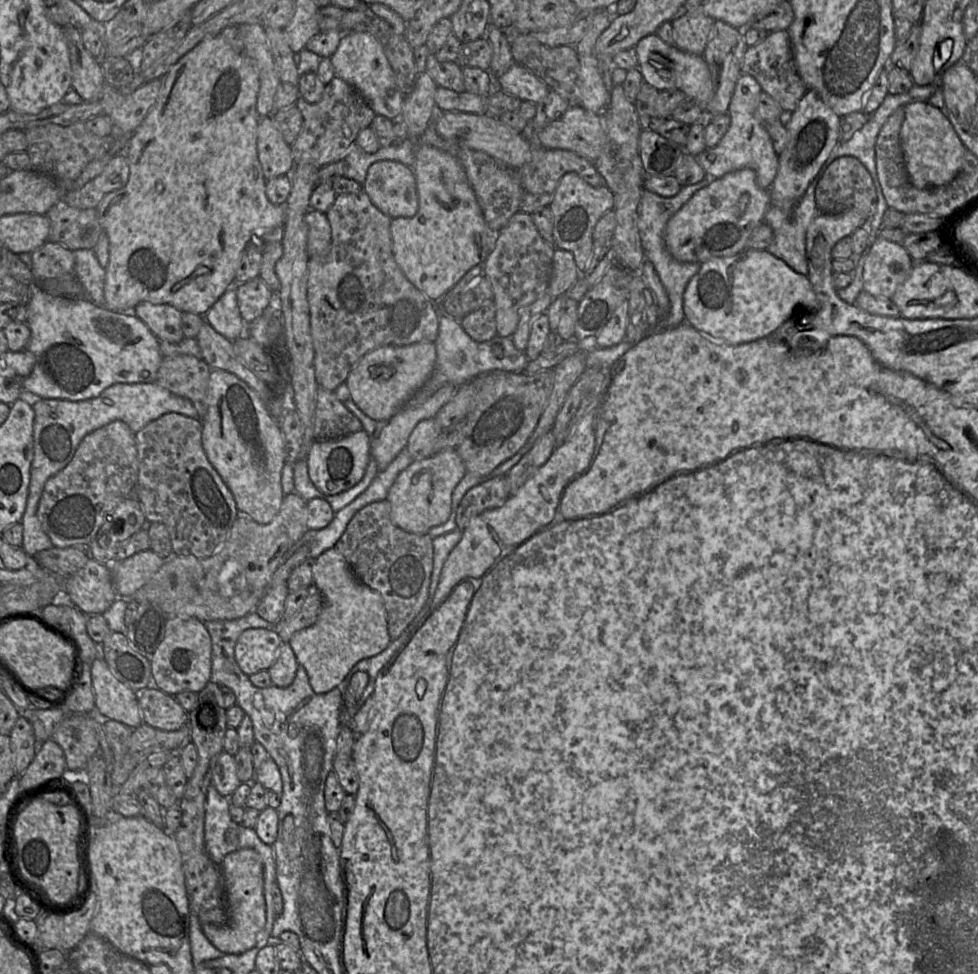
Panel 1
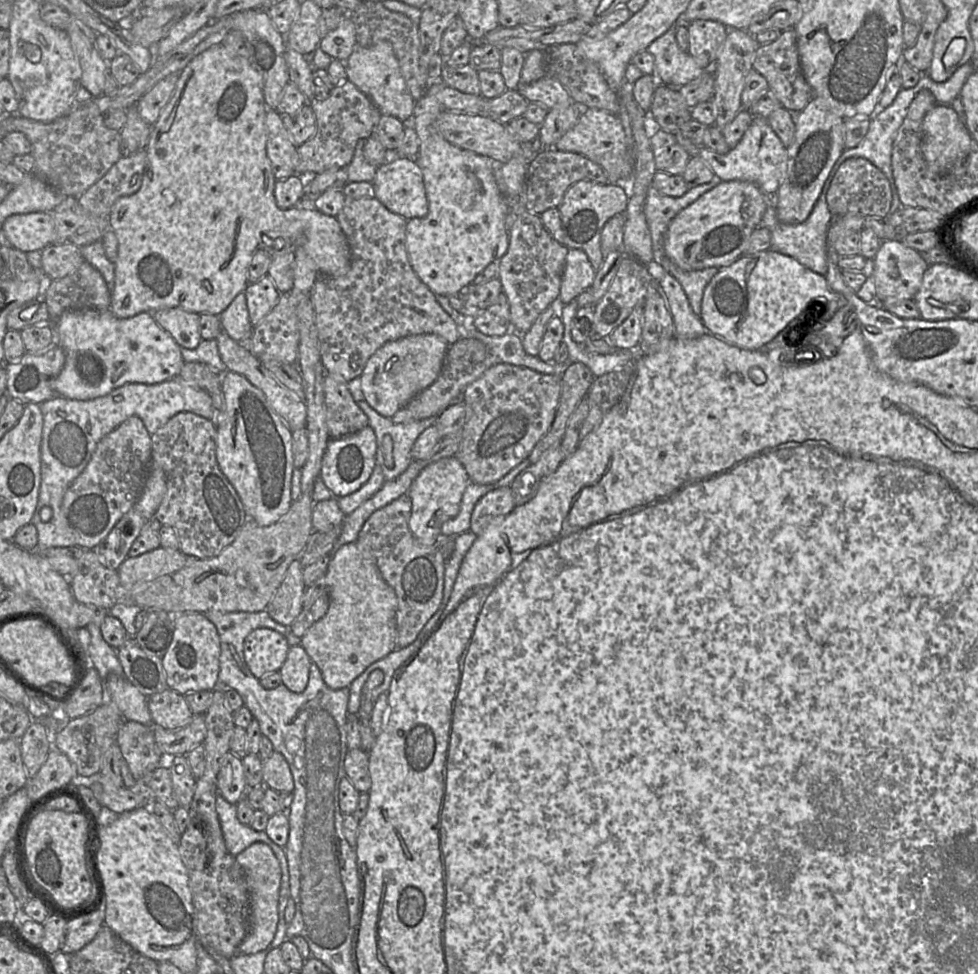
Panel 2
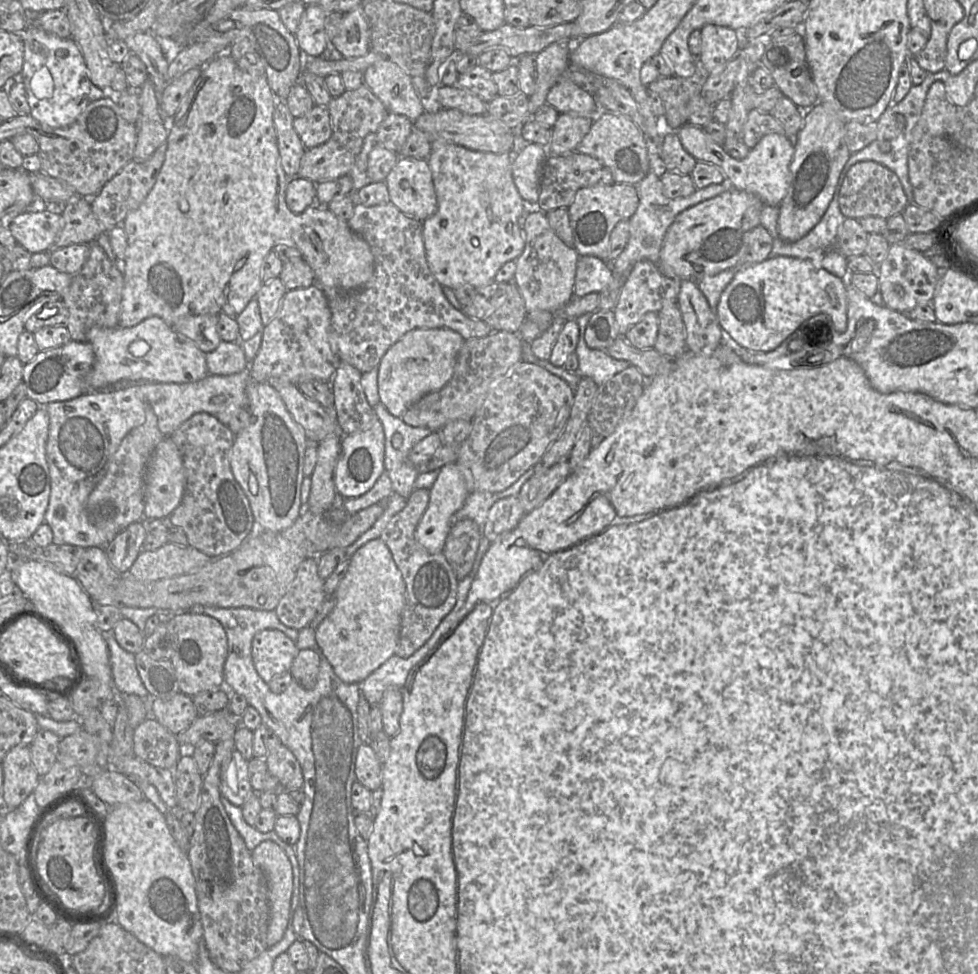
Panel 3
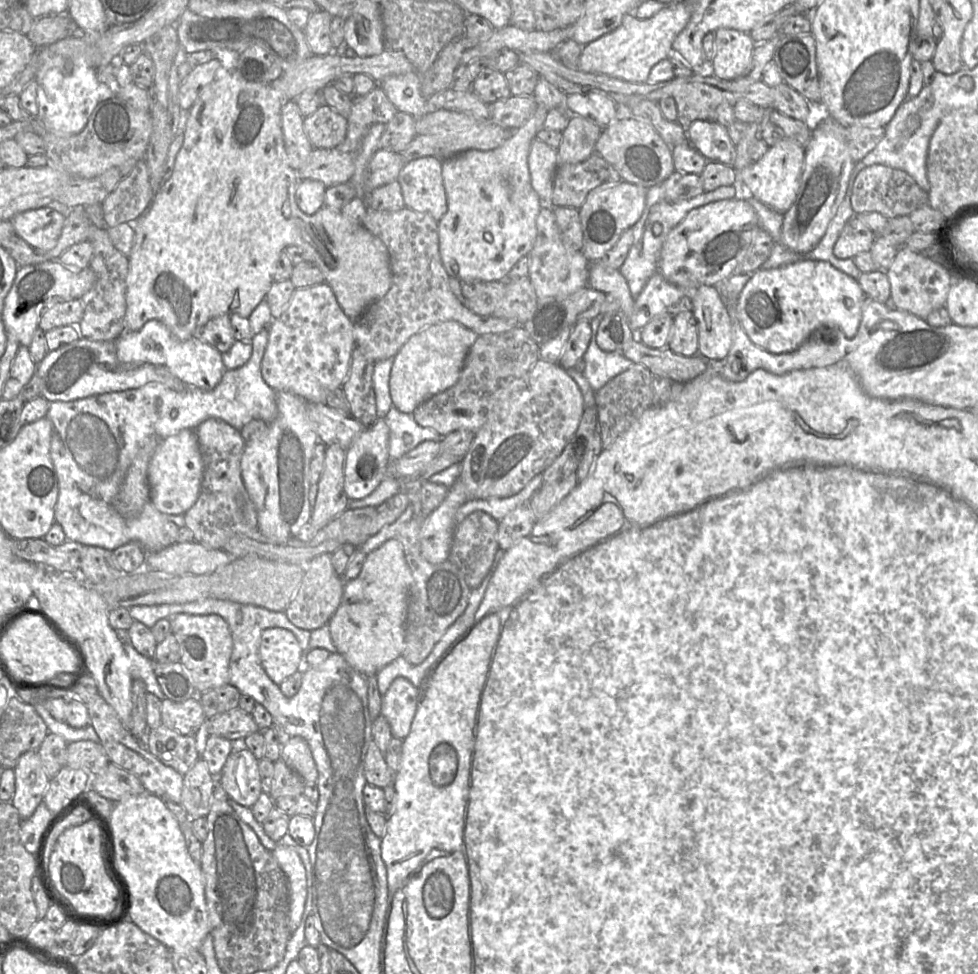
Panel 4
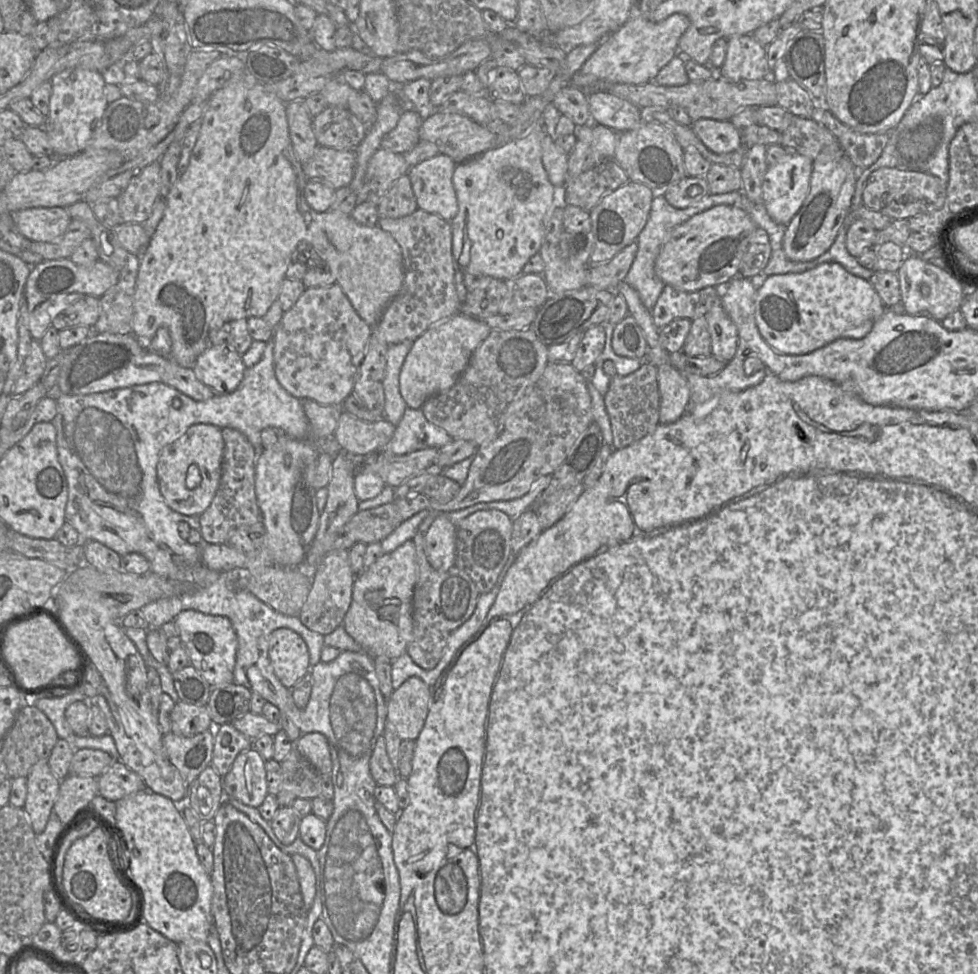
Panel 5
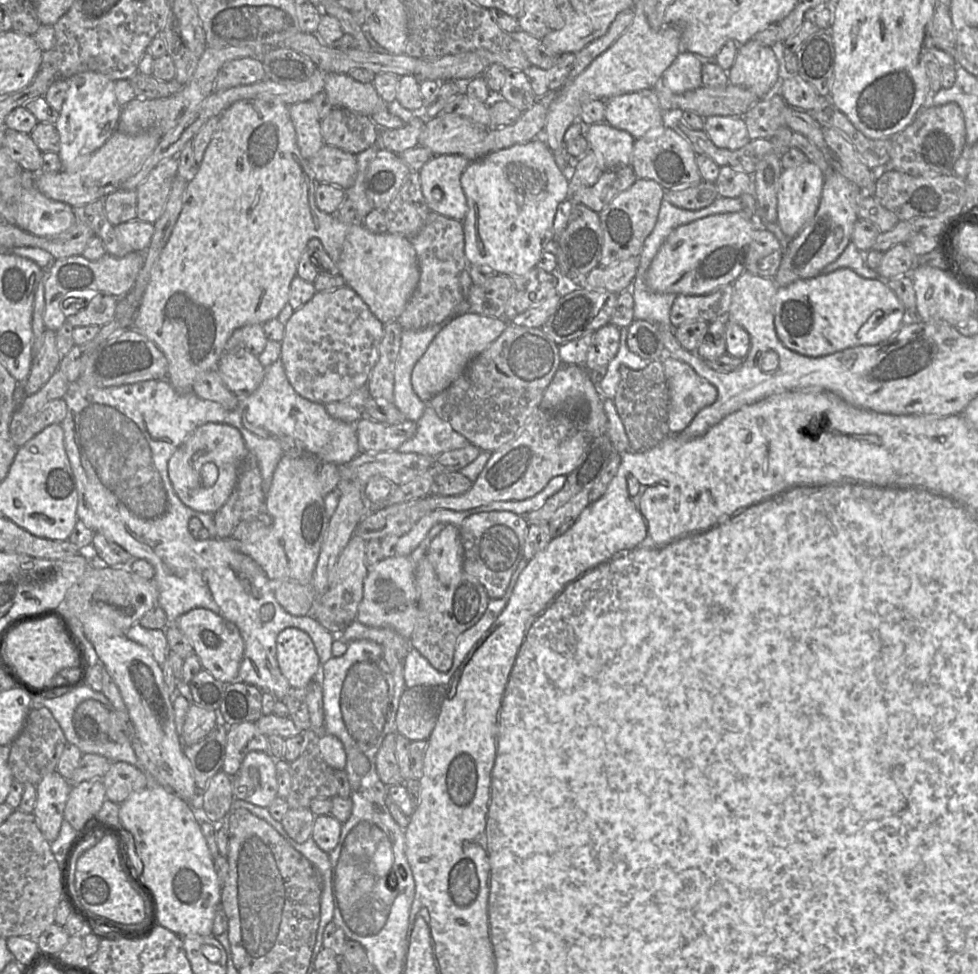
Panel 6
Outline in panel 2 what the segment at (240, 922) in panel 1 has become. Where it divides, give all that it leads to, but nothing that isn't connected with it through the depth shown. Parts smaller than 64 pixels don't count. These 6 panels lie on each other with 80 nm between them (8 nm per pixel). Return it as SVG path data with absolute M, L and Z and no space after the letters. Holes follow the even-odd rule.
M255 842L235 856L238 865L249 880L250 908L248 932L238 947L238 954L249 955L268 948L275 936L278 924L278 905L281 886L281 866L272 849L263 842Z

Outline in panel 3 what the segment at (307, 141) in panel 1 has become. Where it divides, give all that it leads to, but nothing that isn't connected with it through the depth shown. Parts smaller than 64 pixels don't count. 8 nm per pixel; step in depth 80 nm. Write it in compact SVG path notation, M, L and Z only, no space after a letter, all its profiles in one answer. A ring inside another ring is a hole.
M366 85L355 90L346 90L341 95L333 97L326 107L330 116L331 137L321 145L306 149L296 175L314 183L349 175L361 151L364 138L369 133L376 132L389 114L381 100Z

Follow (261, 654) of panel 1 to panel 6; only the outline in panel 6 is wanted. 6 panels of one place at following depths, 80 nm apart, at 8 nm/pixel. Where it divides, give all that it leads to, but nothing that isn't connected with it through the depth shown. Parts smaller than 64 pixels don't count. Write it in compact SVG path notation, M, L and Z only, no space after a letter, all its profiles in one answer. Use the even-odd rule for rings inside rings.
M286 628L278 634L276 657L292 688L306 688L318 677L322 666L311 638L296 628Z

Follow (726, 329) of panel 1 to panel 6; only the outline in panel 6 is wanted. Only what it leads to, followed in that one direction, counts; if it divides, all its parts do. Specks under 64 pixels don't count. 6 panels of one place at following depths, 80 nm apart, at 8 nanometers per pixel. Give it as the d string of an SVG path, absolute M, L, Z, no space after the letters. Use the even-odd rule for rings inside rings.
M849 268L836 269L831 272L822 272L813 278L797 280L785 287L778 287L773 298L774 325L778 338L788 349L808 357L821 357L833 354L841 350L845 350L847 348L861 345L879 344L890 338L895 332L900 329L900 327L904 324L905 312L906 309L904 308L903 304L899 301L894 292L889 288L885 280L880 277L877 279L866 279Z

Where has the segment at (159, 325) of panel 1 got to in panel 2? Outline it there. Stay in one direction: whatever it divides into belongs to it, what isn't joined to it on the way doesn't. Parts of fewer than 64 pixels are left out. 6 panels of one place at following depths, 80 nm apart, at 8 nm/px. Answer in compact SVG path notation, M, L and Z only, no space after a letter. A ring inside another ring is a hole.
M169 308L152 313L155 321L182 348L194 349L203 340L199 331L200 315L180 308Z

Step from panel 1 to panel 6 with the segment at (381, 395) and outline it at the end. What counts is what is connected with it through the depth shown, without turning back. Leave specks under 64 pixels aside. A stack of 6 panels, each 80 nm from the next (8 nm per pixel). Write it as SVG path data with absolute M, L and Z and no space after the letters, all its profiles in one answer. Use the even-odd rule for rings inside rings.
M473 312L453 316L429 344L426 352L415 364L411 384L416 395L424 402L449 388L464 371L470 360L484 351L506 329L504 318L494 318Z

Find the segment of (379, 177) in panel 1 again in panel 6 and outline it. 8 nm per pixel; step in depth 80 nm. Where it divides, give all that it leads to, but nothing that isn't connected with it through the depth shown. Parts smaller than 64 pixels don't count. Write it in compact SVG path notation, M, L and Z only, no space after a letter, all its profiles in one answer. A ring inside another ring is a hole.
M461 155L432 156L418 171L421 190L432 212L462 221L468 211L460 178L472 161Z

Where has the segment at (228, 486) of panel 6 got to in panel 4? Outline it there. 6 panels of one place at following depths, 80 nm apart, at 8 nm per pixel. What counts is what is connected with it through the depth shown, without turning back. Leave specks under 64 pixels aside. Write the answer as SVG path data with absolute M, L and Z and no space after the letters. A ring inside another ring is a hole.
M184 429L163 439L152 455L147 471L150 499L154 507L167 515L183 515L196 502L203 480L203 459L194 429Z

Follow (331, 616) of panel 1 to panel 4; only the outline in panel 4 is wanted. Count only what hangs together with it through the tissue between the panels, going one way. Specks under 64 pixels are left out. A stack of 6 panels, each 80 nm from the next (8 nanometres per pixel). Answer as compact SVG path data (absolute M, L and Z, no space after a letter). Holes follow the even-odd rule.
M396 539L371 551L356 578L344 583L341 603L327 623L337 653L359 673L374 676L402 656L413 576L402 544Z

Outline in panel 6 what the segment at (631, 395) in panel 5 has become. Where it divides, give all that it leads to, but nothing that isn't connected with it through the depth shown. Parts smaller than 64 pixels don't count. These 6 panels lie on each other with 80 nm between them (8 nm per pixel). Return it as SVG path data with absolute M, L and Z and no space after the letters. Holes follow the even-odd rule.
M650 361L642 370L620 367L621 379L613 398L632 451L645 451L661 444L672 434L668 426L670 396L662 362Z

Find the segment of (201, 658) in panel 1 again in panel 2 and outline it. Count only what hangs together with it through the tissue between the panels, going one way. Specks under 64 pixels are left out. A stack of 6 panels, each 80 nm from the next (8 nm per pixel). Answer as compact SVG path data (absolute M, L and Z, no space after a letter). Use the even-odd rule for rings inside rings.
M201 612L179 613L174 619L172 642L161 657L169 689L182 695L224 689L219 682L221 645L216 626Z

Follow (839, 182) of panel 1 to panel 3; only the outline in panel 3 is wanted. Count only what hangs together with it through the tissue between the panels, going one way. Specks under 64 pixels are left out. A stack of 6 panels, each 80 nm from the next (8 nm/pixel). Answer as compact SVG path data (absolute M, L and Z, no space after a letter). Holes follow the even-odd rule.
M874 161L857 162L845 173L837 201L845 218L861 219L877 216L886 220L894 215L902 214L910 203L898 176Z

